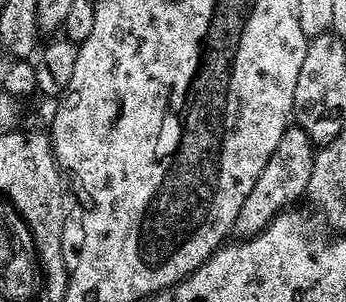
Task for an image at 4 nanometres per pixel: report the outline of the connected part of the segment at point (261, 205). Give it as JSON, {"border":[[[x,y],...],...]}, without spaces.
{"border":[[[288,126],[285,134],[281,134],[281,142],[277,142],[277,150],[269,154],[269,162],[265,162],[265,170],[257,178],[253,190],[249,190],[249,198],[241,202],[241,214],[235,219],[234,235],[239,238],[250,238],[257,235],[273,217],[290,209],[294,200],[303,200],[309,186],[309,174],[313,174],[316,145],[311,143],[309,134],[298,126]]]}

